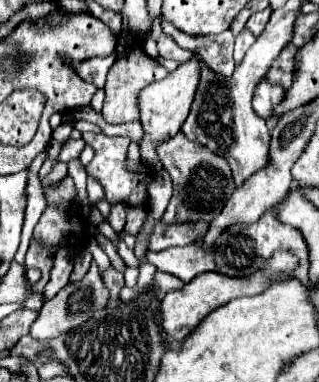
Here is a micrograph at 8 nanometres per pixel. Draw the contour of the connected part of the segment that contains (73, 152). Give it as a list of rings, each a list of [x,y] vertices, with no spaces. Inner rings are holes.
[[[80,138],[80,140],[68,140],[68,142],[64,144],[64,148],[62,148],[58,160],[68,162],[70,158],[78,158],[82,150],[84,150],[84,140],[82,140],[82,138]]]

